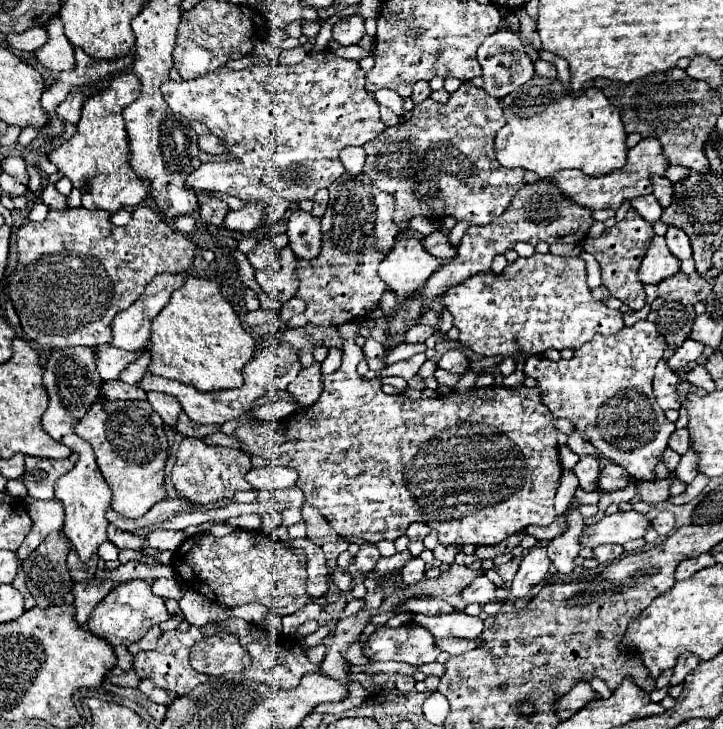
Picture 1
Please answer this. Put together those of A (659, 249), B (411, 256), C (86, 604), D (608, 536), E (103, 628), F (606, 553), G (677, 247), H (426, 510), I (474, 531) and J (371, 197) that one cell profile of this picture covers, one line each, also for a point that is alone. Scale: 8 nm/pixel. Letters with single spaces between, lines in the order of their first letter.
A
B
C
D
E
F
G
H I
J

